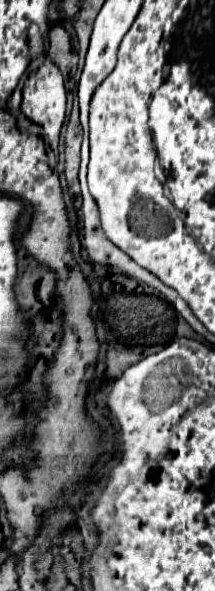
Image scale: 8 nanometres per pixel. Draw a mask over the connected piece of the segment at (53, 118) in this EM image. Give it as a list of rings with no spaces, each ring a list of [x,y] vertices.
[[[45,58],[43,66],[39,66],[35,72],[29,74],[29,78],[23,84],[23,100],[21,100],[21,110],[27,118],[31,118],[33,124],[39,124],[43,128],[44,138],[51,150],[57,155],[60,139],[60,132],[66,119],[67,90],[64,78],[59,72],[59,68]]]

